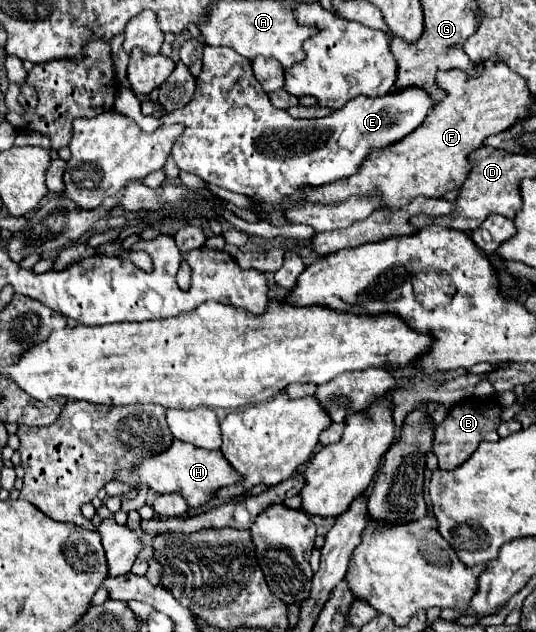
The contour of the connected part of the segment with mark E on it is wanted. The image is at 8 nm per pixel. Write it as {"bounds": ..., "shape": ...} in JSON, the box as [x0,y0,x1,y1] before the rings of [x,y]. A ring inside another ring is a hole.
{"bounds":[114,46,432,232],"shape":[[[212,46],[204,48],[204,64],[196,76],[196,92],[184,108],[154,118],[142,114],[140,100],[128,88],[118,88],[114,96],[114,110],[132,118],[148,134],[164,124],[180,122],[186,126],[172,148],[174,162],[180,170],[192,172],[208,184],[270,204],[282,204],[294,198],[296,204],[286,212],[288,220],[292,224],[308,224],[316,232],[348,228],[352,222],[370,216],[378,208],[378,196],[348,198],[342,204],[322,206],[304,202],[300,188],[322,186],[356,174],[358,164],[364,162],[372,148],[394,144],[416,130],[432,104],[428,94],[414,86],[380,98],[358,96],[326,118],[296,120],[288,116],[286,110],[270,104],[248,60],[236,56],[230,48]]]}

